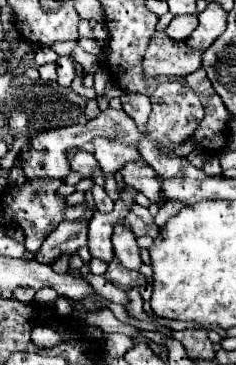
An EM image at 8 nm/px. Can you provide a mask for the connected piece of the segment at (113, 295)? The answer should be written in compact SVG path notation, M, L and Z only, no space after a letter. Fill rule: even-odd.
M89 273L85 279L91 283L91 286L98 295L105 297L108 301L121 303L121 305L125 305L125 301L129 301L127 293L125 293L123 289L115 286L113 283L105 281L103 275L91 275L91 273Z

